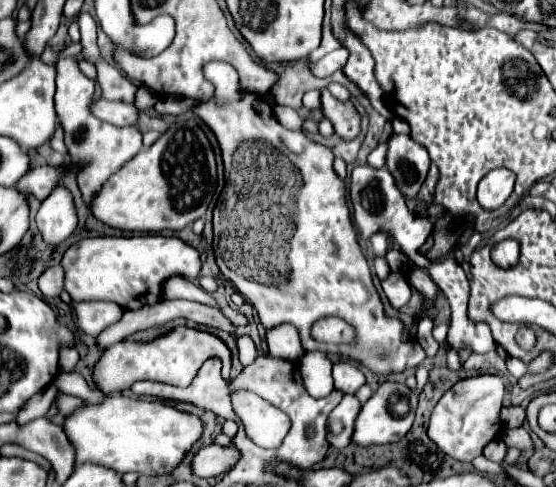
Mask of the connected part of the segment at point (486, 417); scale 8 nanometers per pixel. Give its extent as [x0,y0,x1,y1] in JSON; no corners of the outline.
[429,375,509,461]

